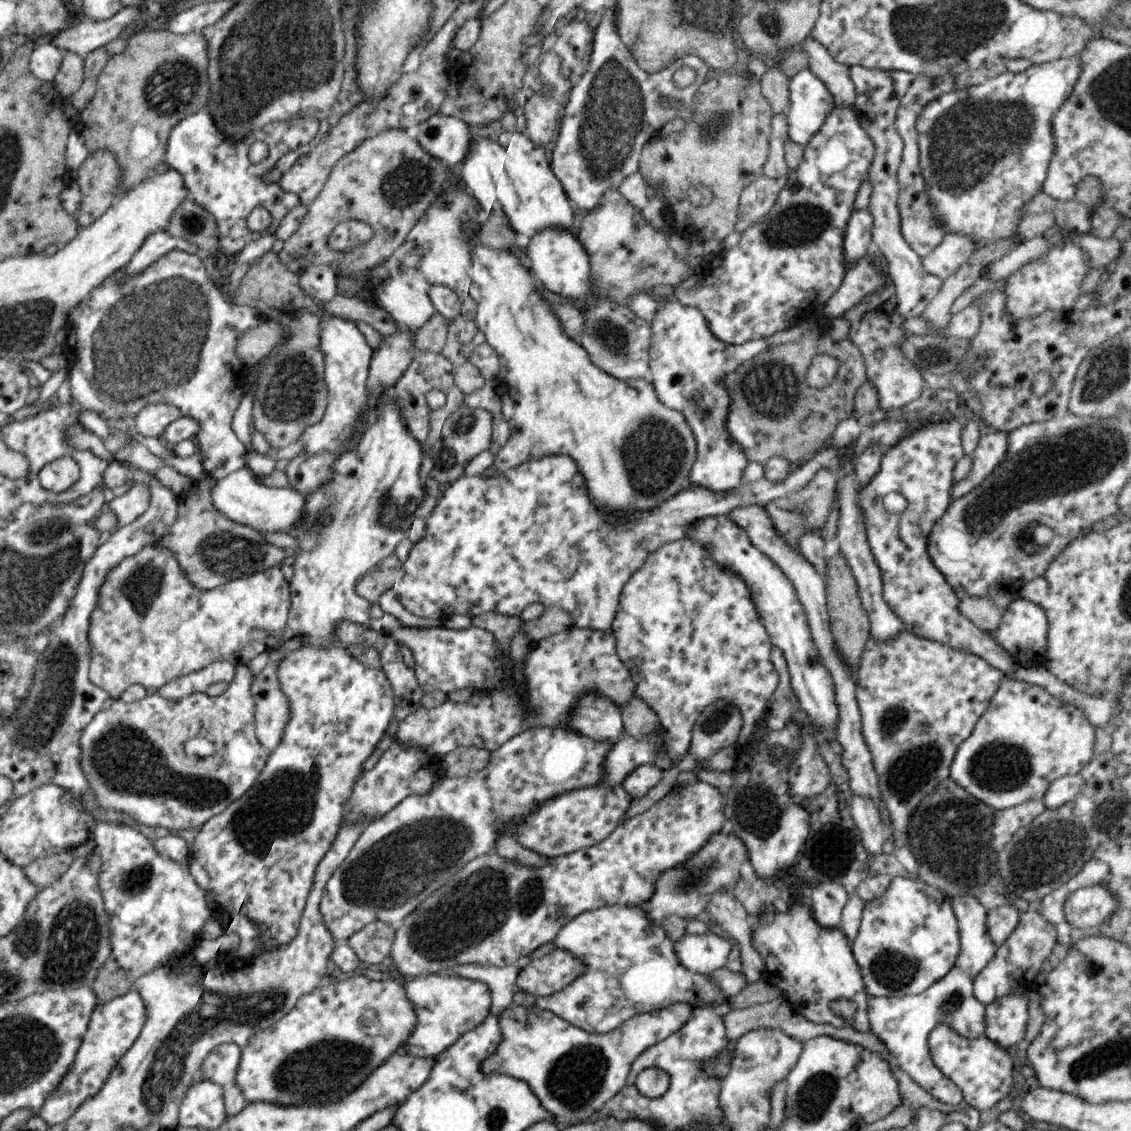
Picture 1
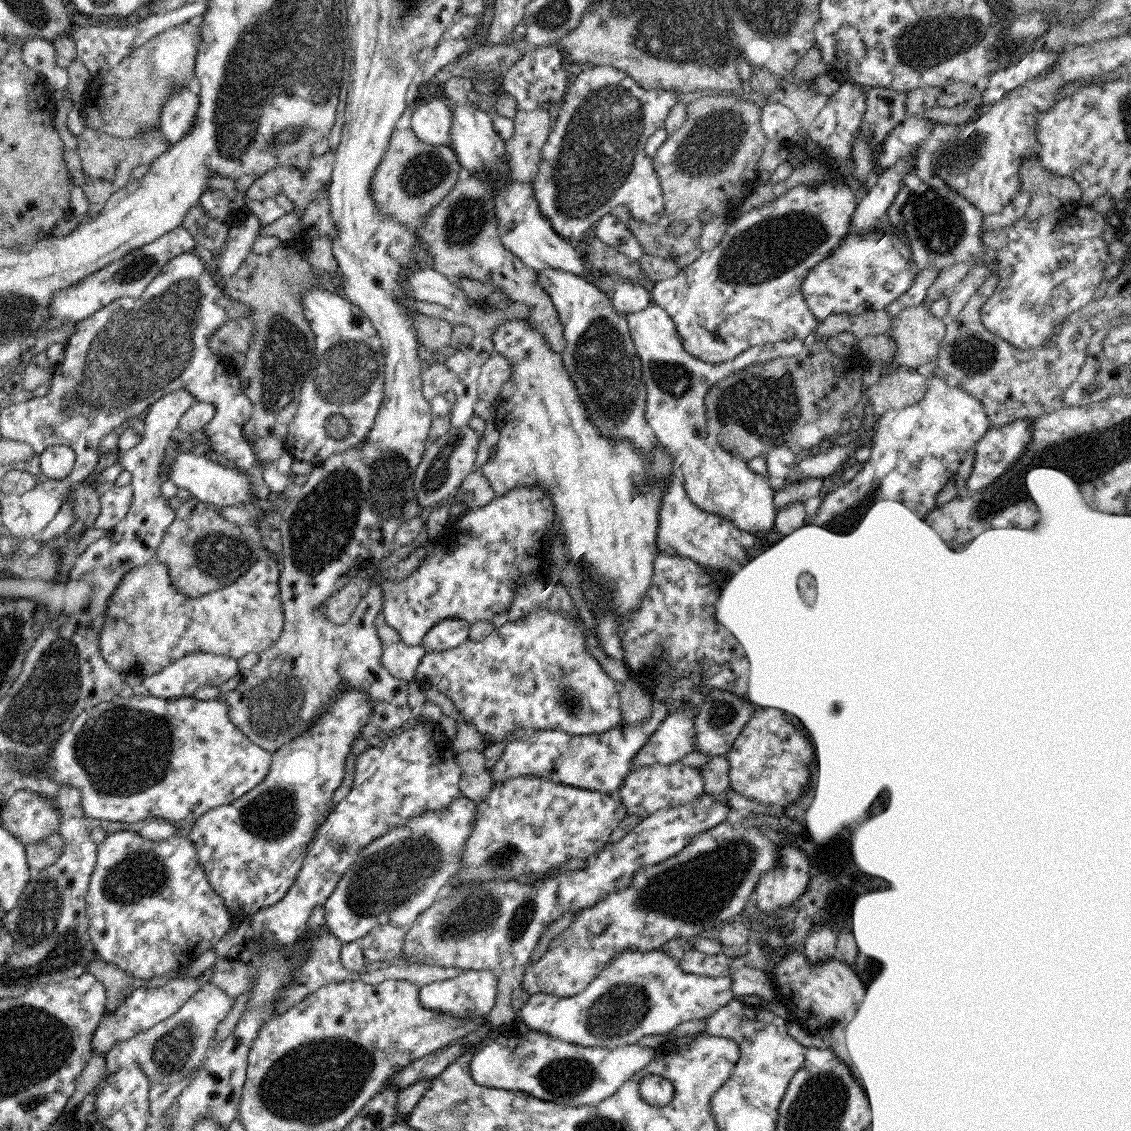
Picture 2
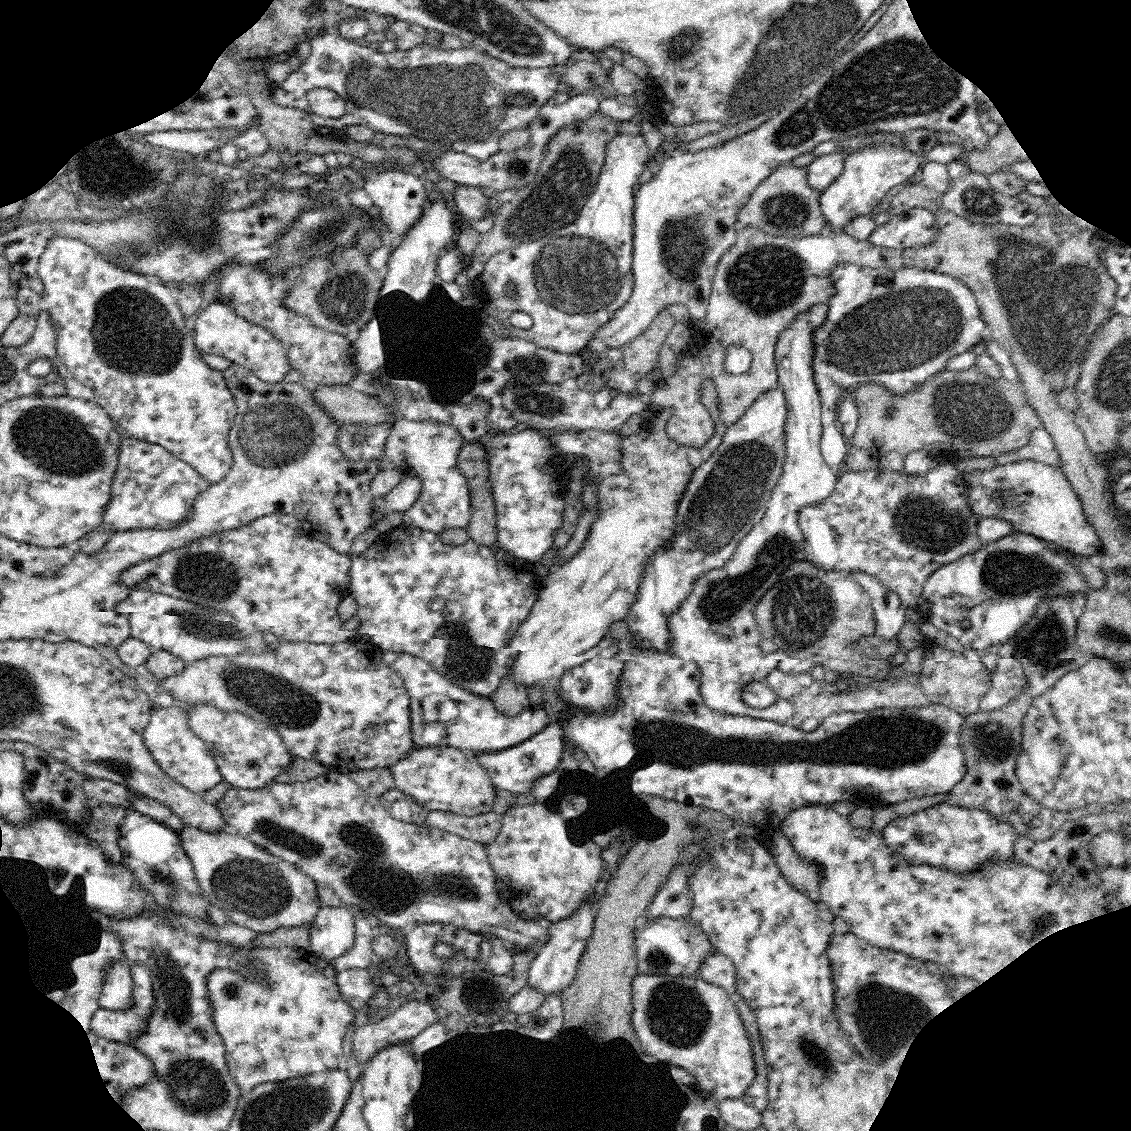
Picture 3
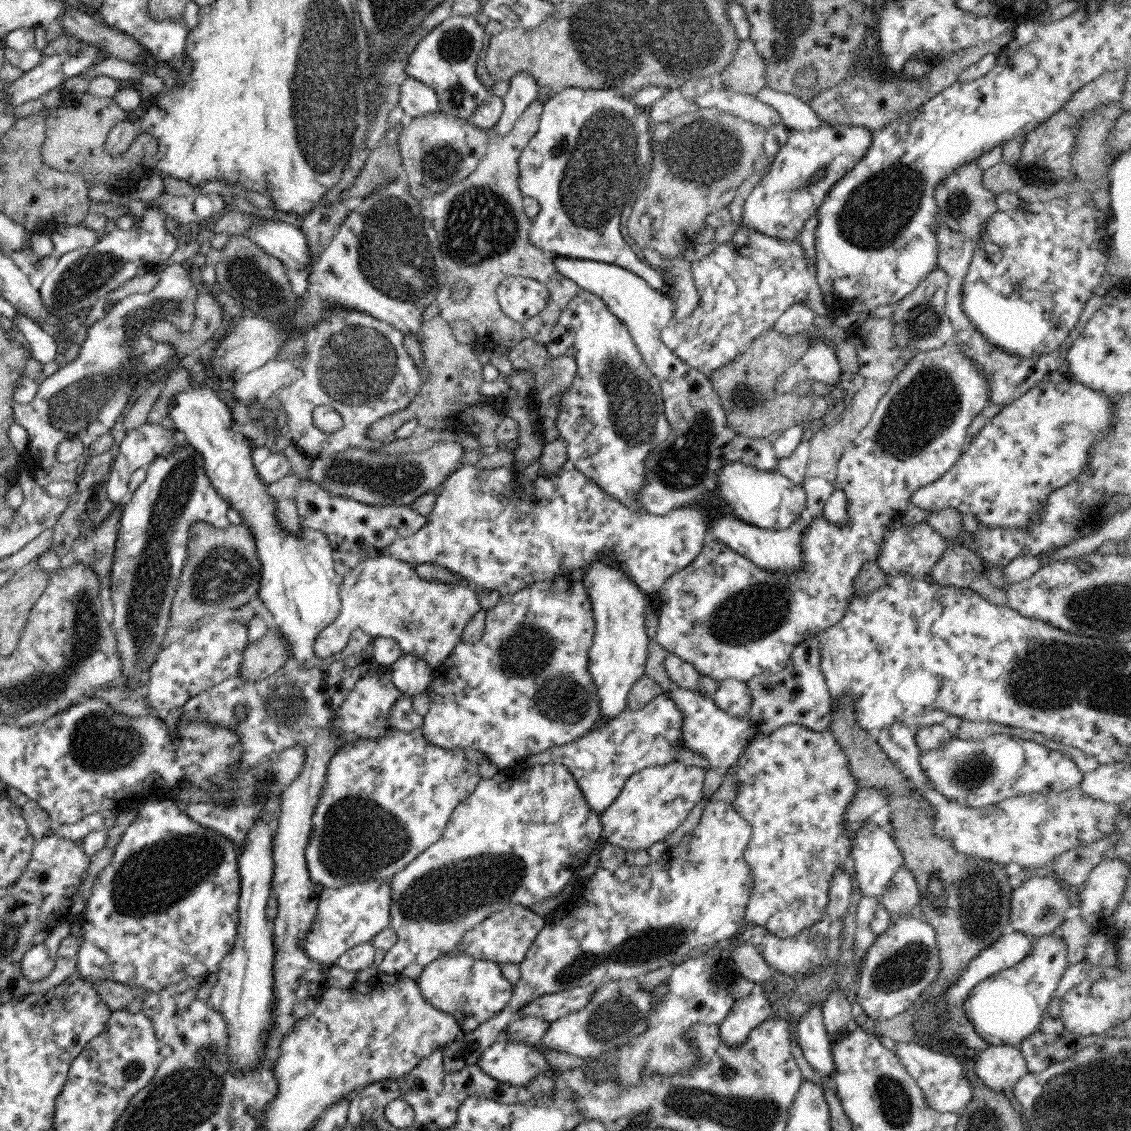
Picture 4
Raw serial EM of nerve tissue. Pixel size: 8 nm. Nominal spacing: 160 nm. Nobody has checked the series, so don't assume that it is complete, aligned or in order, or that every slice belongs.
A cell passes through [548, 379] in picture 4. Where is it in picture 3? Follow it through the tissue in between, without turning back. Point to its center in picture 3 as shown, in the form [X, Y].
[639, 479]

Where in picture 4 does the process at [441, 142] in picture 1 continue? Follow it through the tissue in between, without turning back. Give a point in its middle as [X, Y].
[417, 100]

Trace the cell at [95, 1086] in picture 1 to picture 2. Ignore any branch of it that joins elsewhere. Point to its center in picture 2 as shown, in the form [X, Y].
[143, 1007]

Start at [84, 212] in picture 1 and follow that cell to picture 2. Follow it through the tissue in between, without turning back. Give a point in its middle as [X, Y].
[107, 161]

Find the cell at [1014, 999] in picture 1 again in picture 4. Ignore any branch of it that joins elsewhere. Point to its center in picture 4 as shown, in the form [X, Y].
[999, 1067]

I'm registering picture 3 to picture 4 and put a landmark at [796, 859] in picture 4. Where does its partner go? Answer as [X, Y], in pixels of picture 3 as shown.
[494, 930]

